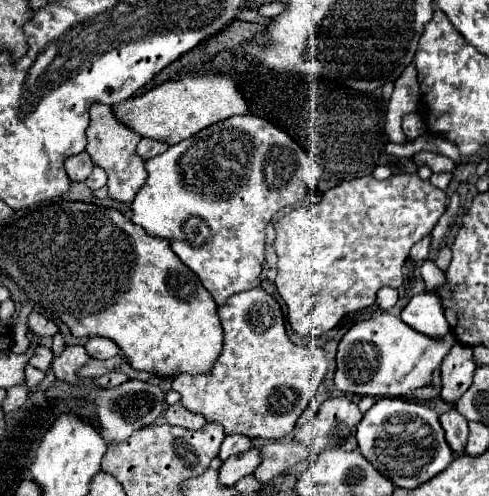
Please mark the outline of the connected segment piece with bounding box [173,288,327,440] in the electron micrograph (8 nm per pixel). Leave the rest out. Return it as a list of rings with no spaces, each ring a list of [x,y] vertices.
[[[253,288],[241,294],[233,294],[225,306],[219,308],[219,318],[225,330],[225,342],[219,358],[207,374],[177,374],[173,378],[173,390],[181,394],[181,404],[197,414],[203,414],[207,422],[223,424],[227,434],[245,434],[251,438],[279,440],[295,428],[297,418],[305,412],[313,394],[321,386],[327,374],[325,350],[319,346],[295,346],[283,324],[281,306],[261,288]]]

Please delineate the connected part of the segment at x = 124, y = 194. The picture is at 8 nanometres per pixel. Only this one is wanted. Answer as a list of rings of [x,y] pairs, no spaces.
[[[95,104],[91,116],[93,116],[93,124],[87,128],[87,152],[93,164],[101,166],[109,176],[109,182],[107,182],[109,198],[131,204],[135,194],[141,190],[141,186],[147,180],[145,160],[137,154],[137,144],[141,136],[129,126],[125,126],[121,120],[117,120],[117,116],[113,114],[113,108],[107,104]]]

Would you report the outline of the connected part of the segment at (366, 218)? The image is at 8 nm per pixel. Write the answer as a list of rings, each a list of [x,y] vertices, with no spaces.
[[[395,174],[383,182],[379,180],[373,180],[371,176],[363,176],[363,178],[355,178],[355,180],[349,180],[349,182],[343,182],[339,184],[337,188],[331,188],[323,194],[323,200],[317,202],[317,204],[307,204],[307,206],[301,206],[301,208],[295,208],[291,210],[289,214],[285,214],[281,220],[275,222],[275,232],[277,232],[277,240],[273,244],[277,256],[279,256],[279,268],[277,268],[277,278],[275,278],[275,286],[281,294],[281,298],[285,300],[287,304],[287,312],[289,312],[289,322],[291,322],[291,328],[301,334],[301,336],[321,336],[325,332],[329,332],[331,328],[335,328],[347,314],[353,314],[353,312],[361,312],[369,306],[373,306],[375,302],[375,294],[385,288],[385,286],[391,286],[391,288],[399,288],[403,284],[403,264],[409,256],[409,250],[413,244],[417,244],[421,238],[425,238],[427,234],[431,234],[431,230],[435,228],[437,220],[441,218],[441,214],[445,212],[445,192],[443,190],[437,190],[433,188],[433,184],[429,180],[421,180],[417,174]]]

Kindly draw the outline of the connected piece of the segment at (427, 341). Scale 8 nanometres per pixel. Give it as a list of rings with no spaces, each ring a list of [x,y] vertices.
[[[389,312],[373,314],[357,322],[341,338],[337,348],[335,386],[343,392],[361,396],[407,396],[431,382],[433,372],[441,368],[443,358],[455,344],[457,338],[451,332],[445,338],[429,338]]]

